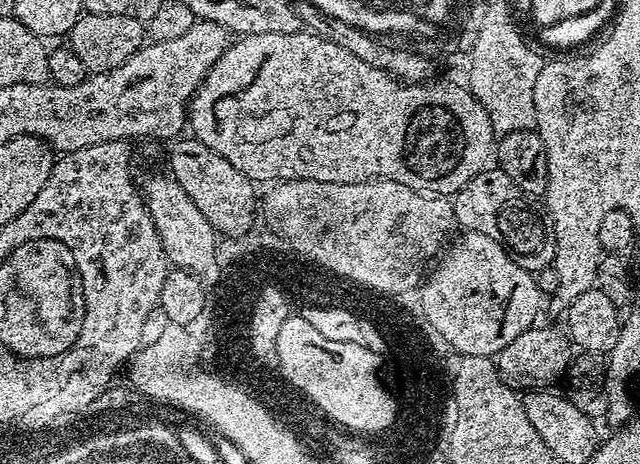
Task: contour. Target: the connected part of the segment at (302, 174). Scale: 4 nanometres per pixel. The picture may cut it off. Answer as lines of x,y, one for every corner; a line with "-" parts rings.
302,31
291,35
247,35
238,36
223,55
207,71
201,85
193,92
187,110
187,125
192,136
203,142
211,151
223,155
235,171
239,171
254,183
262,181
318,181
319,183
355,183
356,181
394,181
411,187
416,193
434,195
455,195
477,173
490,164
495,153
495,132
484,104
477,101
464,84
456,80
437,81
430,79
424,83
406,83
398,80
392,72
385,72
379,67
356,58
343,46
336,45
328,36
320,37
317,33

